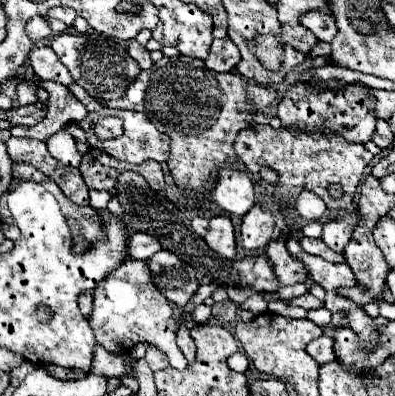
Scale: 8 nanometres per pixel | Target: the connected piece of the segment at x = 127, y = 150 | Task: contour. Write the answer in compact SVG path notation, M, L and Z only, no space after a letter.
M122 111L120 119L124 121L124 133L108 141L100 141L96 137L89 117L76 123L86 131L90 147L104 149L120 161L144 163L148 159L154 159L158 163L166 163L170 153L170 141L152 125L152 121L148 121L148 117L144 117L144 113Z

